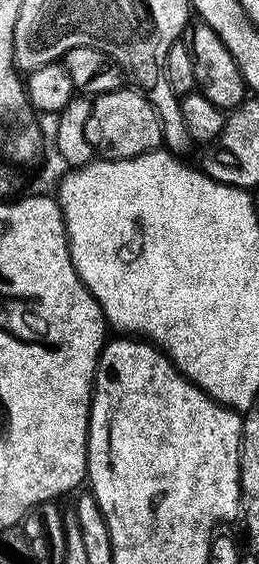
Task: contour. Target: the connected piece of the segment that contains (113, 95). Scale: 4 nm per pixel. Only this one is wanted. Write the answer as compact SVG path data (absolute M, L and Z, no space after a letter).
M122 87L92 98L86 137L98 158L106 161L131 159L162 148L161 120L144 93L136 87Z

